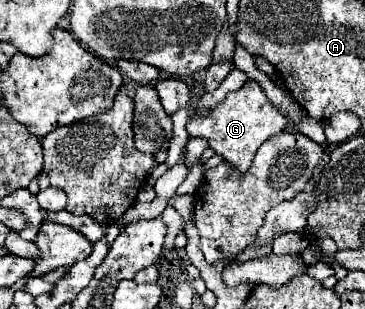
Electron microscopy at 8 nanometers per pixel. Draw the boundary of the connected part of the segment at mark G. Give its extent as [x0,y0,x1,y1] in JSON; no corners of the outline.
[187,80,289,172]

